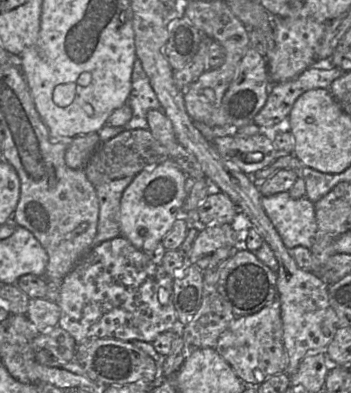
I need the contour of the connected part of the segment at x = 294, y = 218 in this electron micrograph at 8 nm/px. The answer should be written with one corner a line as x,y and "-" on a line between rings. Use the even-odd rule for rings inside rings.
281,192
271,196
262,196
262,206
288,249
296,246
311,249
317,231
314,202
307,196
294,199
289,192

